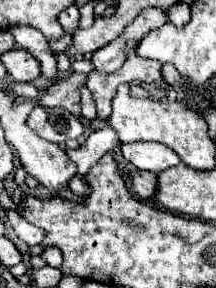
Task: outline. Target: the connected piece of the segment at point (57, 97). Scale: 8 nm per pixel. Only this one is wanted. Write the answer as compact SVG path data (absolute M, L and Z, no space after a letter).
M69 73L65 79L53 83L39 99L39 105L43 107L63 107L69 109L73 115L83 121L81 113L81 93L79 87L87 83L87 73Z

